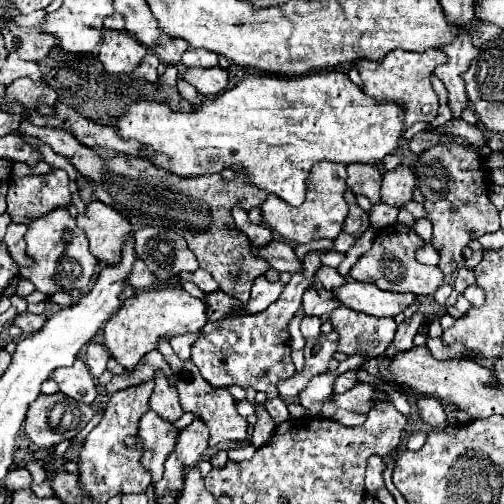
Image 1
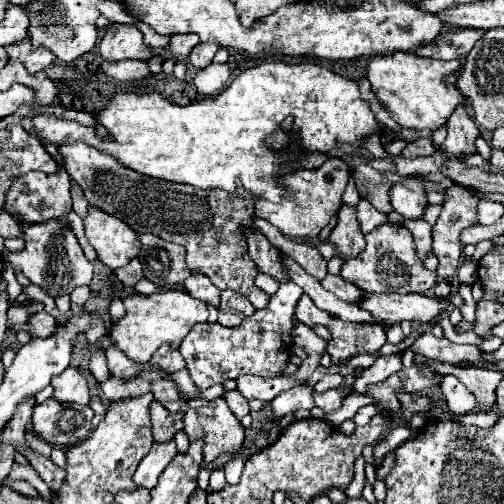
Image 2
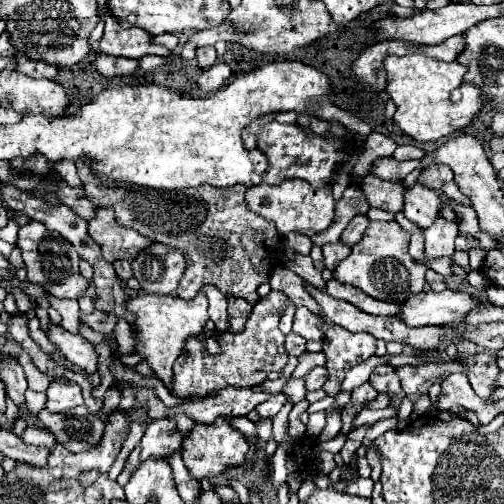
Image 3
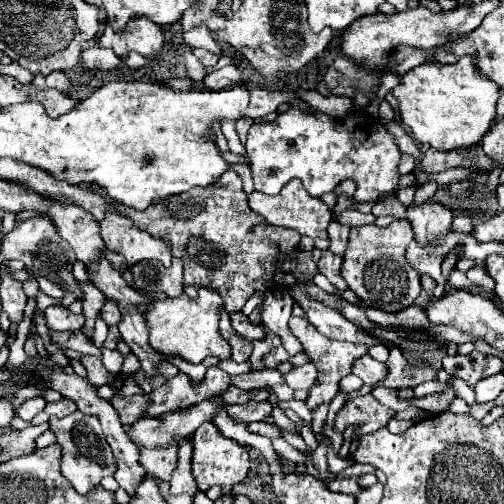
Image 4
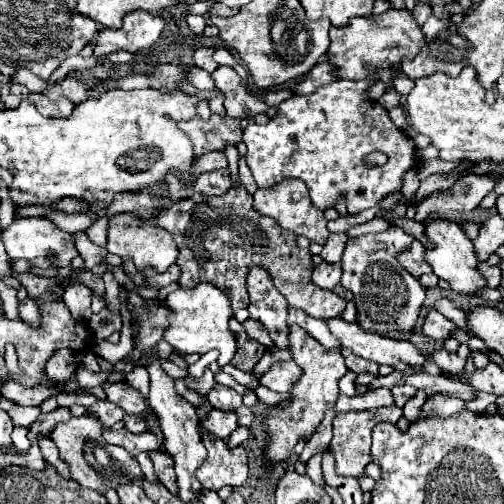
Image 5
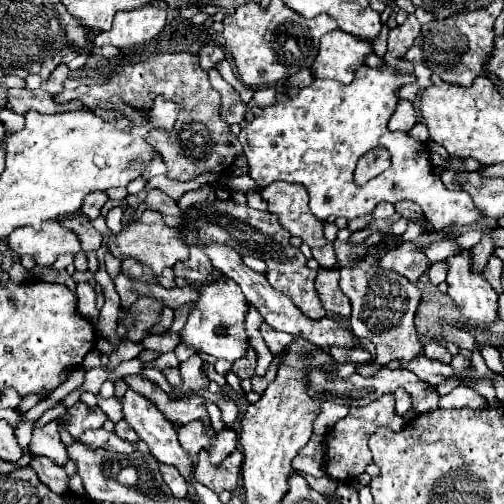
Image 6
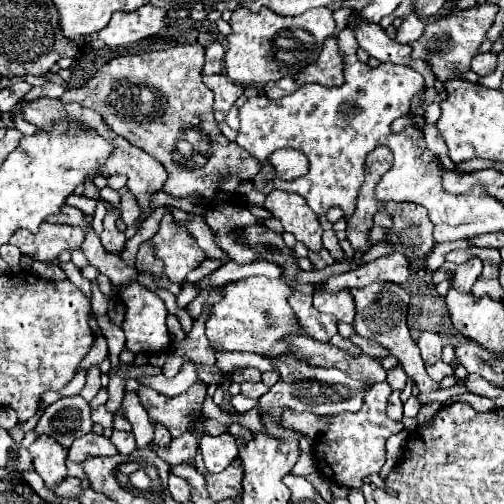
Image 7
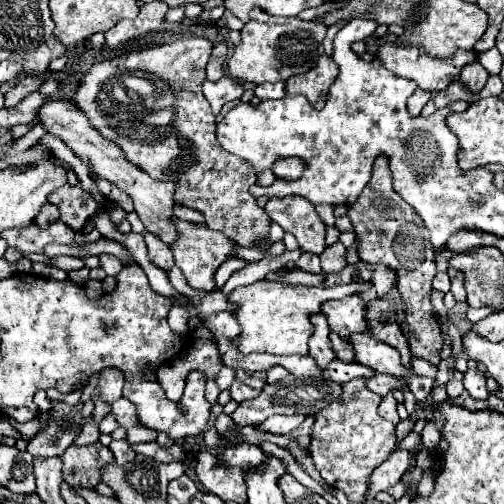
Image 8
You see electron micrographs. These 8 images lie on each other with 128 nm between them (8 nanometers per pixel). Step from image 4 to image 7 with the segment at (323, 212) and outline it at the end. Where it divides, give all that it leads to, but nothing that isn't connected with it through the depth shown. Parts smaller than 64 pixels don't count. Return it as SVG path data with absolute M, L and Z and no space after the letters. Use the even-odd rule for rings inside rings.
M274 190L266 196L264 208L280 218L284 232L294 234L296 240L304 242L308 250L316 252L322 248L324 230L308 204L304 204L302 196L296 196L294 192L290 194L284 190Z

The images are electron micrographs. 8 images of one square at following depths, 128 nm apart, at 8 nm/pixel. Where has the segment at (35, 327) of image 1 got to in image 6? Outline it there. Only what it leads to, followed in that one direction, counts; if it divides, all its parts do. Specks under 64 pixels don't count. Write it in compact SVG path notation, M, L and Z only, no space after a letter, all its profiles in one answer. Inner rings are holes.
M128 388L126 394L124 394L122 398L118 398L118 402L120 402L120 406L122 406L122 414L124 414L124 418L126 418L128 424L136 430L136 434L140 436L140 440L144 440L144 442L150 446L154 458L156 458L158 462L164 462L164 464L172 464L172 466L176 466L176 468L180 470L180 474L182 474L184 478L188 478L190 472L192 472L192 466L194 466L194 464L192 464L190 456L180 448L180 442L176 440L178 432L176 432L174 424L172 424L172 422L170 422L170 420L168 420L158 408L156 408L156 404L150 402L146 396L134 392L132 388Z

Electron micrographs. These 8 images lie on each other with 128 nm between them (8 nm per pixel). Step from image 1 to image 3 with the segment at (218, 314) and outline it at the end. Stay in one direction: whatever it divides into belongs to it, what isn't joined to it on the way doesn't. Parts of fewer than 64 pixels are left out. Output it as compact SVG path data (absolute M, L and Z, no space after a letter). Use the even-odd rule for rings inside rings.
M226 296L228 300L228 320L230 320L230 330L232 332L242 332L244 324L252 312L252 304L244 302L242 298L234 298L234 296Z

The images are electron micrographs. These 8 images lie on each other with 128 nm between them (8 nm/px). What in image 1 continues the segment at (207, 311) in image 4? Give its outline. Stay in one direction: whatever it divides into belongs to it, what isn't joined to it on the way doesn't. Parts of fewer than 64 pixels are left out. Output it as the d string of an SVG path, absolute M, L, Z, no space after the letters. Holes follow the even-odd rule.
M178 286L142 290L136 296L124 300L122 308L106 322L104 348L110 352L110 356L118 364L132 370L146 352L156 348L162 336L172 338L172 336L186 334L186 332L200 332L200 328L206 322L208 318L206 318L204 302L200 298L192 298L186 290Z

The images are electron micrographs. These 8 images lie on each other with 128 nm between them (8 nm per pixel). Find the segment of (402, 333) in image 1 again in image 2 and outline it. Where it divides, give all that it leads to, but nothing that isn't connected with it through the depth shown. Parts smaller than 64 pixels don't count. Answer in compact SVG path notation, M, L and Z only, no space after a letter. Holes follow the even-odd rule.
M392 352L388 356L380 356L370 368L364 370L364 374L354 382L354 392L364 394L368 384L378 384L386 380L388 376L396 374L402 368L402 352Z

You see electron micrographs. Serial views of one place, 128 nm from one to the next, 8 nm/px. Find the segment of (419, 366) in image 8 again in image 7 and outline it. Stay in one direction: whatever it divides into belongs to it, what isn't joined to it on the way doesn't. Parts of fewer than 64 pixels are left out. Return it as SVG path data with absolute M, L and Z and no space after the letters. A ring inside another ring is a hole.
M438 360L434 366L428 366L426 372L430 374L430 378L432 378L434 382L440 382L444 376L454 376L452 364L446 364L446 362L442 362L442 360Z

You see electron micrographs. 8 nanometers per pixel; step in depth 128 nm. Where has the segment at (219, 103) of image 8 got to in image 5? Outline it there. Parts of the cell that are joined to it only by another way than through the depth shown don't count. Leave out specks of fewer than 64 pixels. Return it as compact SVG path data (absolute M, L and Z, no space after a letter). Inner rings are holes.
M218 66L212 72L212 80L216 88L226 98L226 112L232 118L248 118L252 120L260 112L268 112L268 104L262 96L248 92L242 84L242 78L230 66Z

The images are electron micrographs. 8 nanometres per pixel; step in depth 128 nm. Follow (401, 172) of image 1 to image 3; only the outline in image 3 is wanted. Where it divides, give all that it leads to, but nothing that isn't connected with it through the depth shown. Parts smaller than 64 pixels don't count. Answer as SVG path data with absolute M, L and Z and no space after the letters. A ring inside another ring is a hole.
M416 184L414 188L406 190L404 194L404 216L412 222L416 222L420 228L432 226L434 218L438 216L442 202L438 194L422 184Z

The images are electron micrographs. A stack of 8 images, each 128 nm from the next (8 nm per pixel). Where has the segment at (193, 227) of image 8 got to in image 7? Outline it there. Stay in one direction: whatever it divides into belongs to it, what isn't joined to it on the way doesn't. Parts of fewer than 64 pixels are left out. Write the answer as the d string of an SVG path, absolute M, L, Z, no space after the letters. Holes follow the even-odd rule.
M168 212L160 220L160 230L150 238L150 244L154 246L156 258L164 262L164 274L178 284L204 260L204 252L196 240L192 240L184 228L178 228Z

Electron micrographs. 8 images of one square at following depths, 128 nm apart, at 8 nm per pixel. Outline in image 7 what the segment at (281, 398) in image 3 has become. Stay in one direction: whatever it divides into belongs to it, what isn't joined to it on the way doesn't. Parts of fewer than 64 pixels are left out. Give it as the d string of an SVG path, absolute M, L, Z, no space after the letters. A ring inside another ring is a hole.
M188 430L182 436L174 438L168 448L154 448L154 452L168 464L190 462L190 458L198 452L198 432Z

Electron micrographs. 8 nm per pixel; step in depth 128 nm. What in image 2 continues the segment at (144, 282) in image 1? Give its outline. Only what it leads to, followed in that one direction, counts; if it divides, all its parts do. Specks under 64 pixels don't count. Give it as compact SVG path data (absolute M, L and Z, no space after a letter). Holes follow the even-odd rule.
M132 258L126 266L122 266L122 268L116 270L116 276L118 276L118 280L120 280L124 286L136 286L136 284L144 278L140 260L138 260L138 258Z

